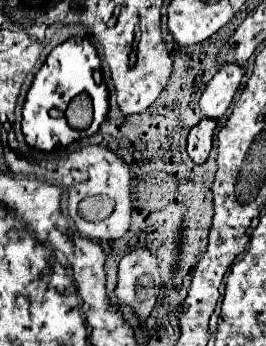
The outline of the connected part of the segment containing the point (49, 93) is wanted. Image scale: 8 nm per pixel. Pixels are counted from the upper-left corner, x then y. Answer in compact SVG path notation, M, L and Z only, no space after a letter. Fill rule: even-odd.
M71 38L71 40L59 44L57 48L51 50L45 64L35 74L33 84L31 84L29 92L27 92L27 100L23 104L23 134L31 148L37 148L37 150L43 150L43 152L53 152L53 150L61 150L63 144L67 148L75 140L81 140L81 132L71 130L67 126L65 118L51 118L49 110L57 108L57 110L65 112L69 102L75 96L83 94L83 92L87 92L89 98L93 100L95 118L105 120L107 110L109 110L107 86L101 84L101 82L95 84L95 78L93 78L93 72L99 67L100 59L97 51L85 38Z

